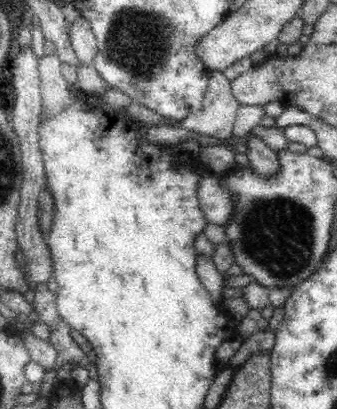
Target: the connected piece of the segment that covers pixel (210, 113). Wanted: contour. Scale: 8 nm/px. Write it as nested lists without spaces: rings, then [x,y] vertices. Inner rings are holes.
[[[209,72],[203,106],[183,121],[181,128],[227,140],[235,124],[239,103],[231,94],[230,81],[221,72]]]

